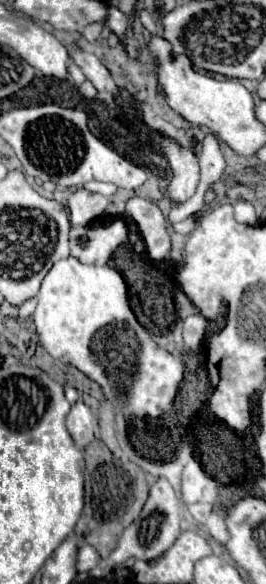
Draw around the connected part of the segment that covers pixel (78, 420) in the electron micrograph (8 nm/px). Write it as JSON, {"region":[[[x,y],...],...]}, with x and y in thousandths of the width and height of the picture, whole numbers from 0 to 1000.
{"region":[[[293,685],[271,695],[256,719],[248,719],[256,740],[278,750],[293,767],[323,767],[353,753],[353,723],[361,723],[361,716],[353,716],[346,702],[308,685]]]}

